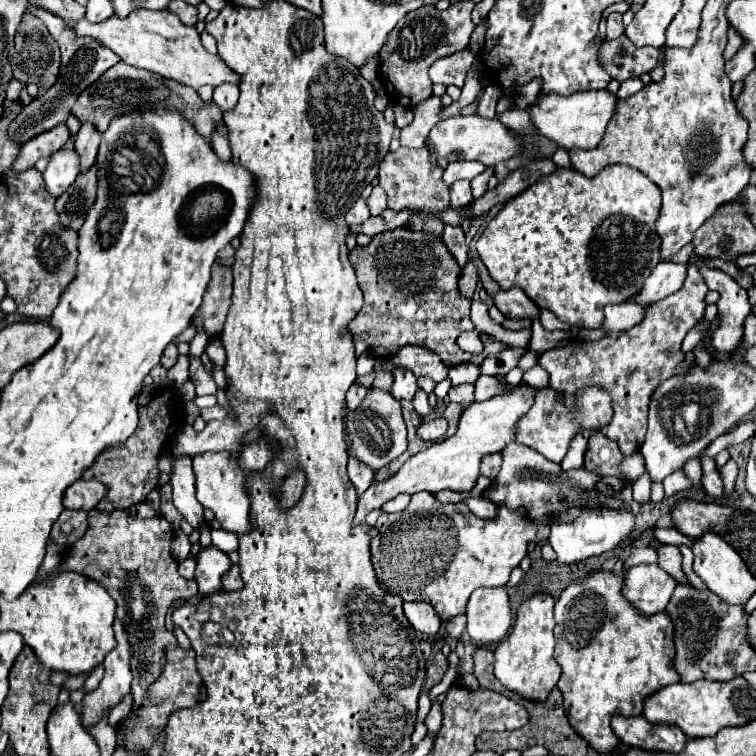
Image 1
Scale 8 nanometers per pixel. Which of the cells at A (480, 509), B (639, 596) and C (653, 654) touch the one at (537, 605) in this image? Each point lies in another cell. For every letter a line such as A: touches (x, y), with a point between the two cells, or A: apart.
A: apart
B: apart
C: touches (555, 644)

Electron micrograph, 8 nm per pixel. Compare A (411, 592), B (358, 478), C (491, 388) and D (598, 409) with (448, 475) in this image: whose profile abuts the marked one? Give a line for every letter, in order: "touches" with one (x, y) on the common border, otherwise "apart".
A: touches (423, 490)
B: touches (366, 488)
C: touches (498, 394)
D: touches (523, 414)

